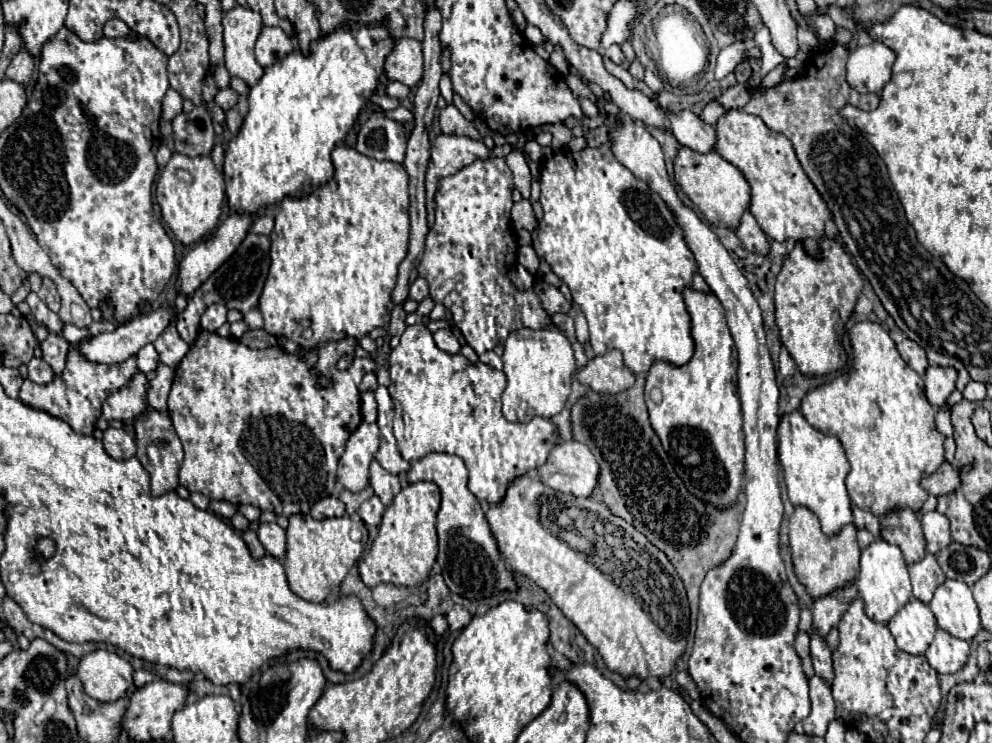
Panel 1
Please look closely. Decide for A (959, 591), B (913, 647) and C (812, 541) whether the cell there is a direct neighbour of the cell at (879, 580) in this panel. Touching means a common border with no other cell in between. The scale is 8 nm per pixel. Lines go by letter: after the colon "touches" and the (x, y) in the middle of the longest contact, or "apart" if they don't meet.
A: apart
B: touches (899, 609)
C: touches (858, 565)

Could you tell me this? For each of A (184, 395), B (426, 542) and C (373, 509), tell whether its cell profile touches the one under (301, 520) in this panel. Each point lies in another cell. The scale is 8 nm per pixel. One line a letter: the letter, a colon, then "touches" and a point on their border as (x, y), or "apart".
A: touches (298, 513)
B: touches (360, 557)
C: touches (362, 521)

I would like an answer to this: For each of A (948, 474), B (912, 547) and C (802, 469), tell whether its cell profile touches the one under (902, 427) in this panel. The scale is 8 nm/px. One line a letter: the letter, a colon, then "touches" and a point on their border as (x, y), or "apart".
A: touches (926, 475)
B: touches (899, 506)
C: touches (841, 445)

